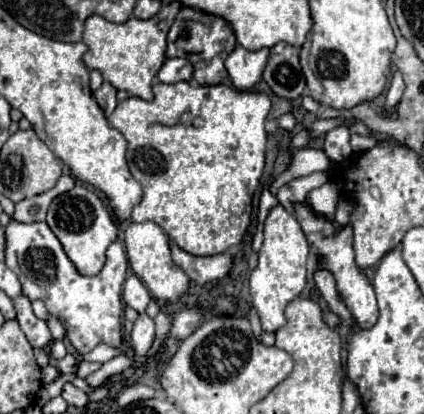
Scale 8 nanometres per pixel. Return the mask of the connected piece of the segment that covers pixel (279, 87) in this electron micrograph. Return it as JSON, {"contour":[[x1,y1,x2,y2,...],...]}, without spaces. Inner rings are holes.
{"contour":[[278,44,270,48,270,60,264,70,264,82,272,92,286,100,296,100,306,88,306,78,298,60,300,50,290,44]]}

